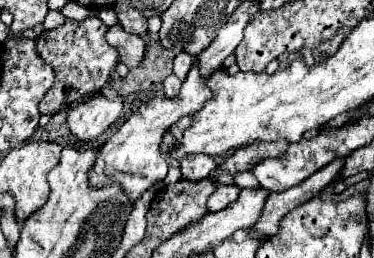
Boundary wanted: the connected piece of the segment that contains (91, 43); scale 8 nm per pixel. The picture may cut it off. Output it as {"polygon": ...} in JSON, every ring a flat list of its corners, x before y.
{"polygon":[[86,17,84,21,66,19,60,27,44,31,38,37,36,43,38,53,56,73,54,85,40,103,40,113,56,113,68,107,70,103,80,101,82,97,94,91,100,91,108,83,110,73,118,61,118,51,114,51,114,47,106,43,104,39,106,29,108,27,98,17]]}

